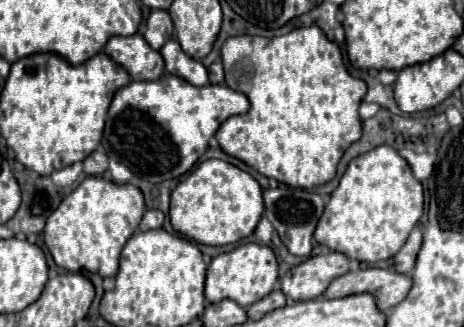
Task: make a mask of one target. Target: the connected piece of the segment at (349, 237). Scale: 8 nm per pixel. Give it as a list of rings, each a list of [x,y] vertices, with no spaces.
[[[384,144],[348,164],[338,188],[330,194],[314,240],[330,250],[346,254],[350,260],[388,260],[402,248],[422,214],[424,188],[420,180],[414,178],[408,162],[392,146]]]

